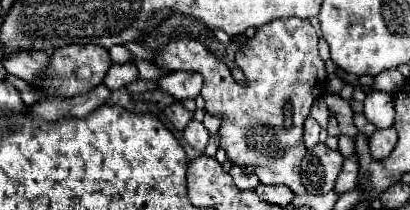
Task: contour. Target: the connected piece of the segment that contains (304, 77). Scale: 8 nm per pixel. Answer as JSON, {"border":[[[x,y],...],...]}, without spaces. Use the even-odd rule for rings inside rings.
{"border":[[[285,18],[285,20],[273,20],[265,26],[261,26],[257,30],[257,34],[239,48],[239,52],[235,54],[235,64],[243,70],[245,74],[245,84],[239,84],[233,80],[231,70],[227,68],[225,62],[217,60],[203,44],[189,40],[185,36],[171,40],[163,50],[157,52],[155,62],[167,70],[197,70],[203,74],[203,98],[207,102],[205,110],[217,118],[221,118],[221,146],[225,148],[229,160],[233,164],[239,166],[247,166],[249,170],[253,170],[259,180],[263,184],[283,184],[287,188],[291,188],[293,194],[307,194],[303,182],[301,182],[301,160],[305,156],[305,146],[303,146],[303,122],[309,116],[309,108],[313,104],[315,98],[319,98],[325,90],[325,82],[327,82],[327,72],[325,72],[325,64],[319,56],[317,50],[317,30],[313,28],[313,24],[309,20],[303,18]],[[283,100],[291,100],[293,102],[293,126],[291,130],[283,128]]]}

